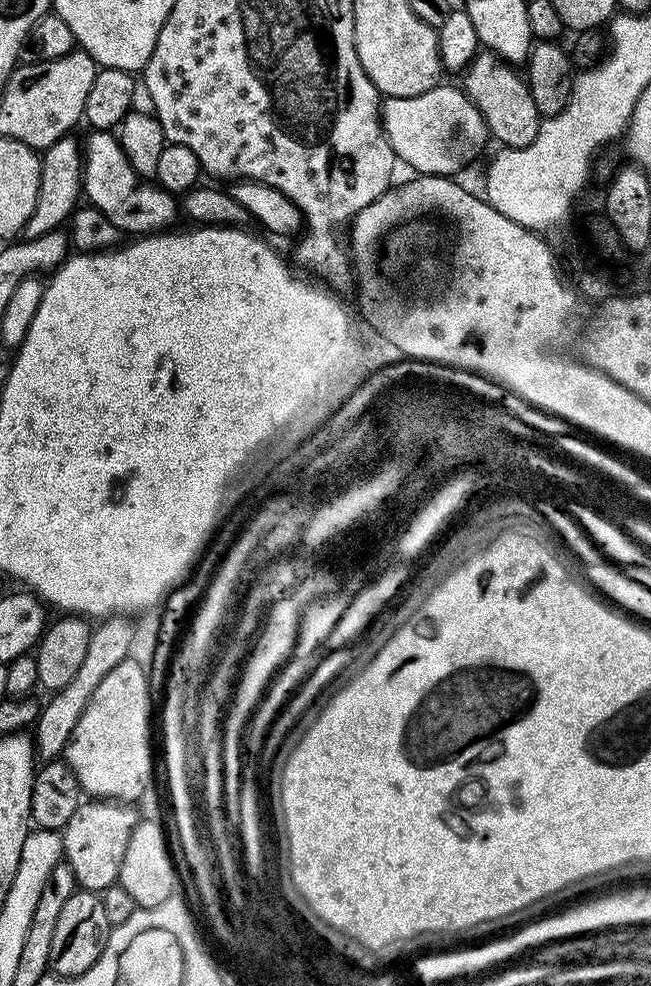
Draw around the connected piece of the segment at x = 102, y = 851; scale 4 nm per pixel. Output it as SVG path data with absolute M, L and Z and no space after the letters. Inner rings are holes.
M82 802L78 810L74 810L74 818L70 818L68 825L62 829L63 859L74 870L74 878L83 891L102 894L119 881L128 839L138 823L138 816L128 808L131 807L120 802Z

